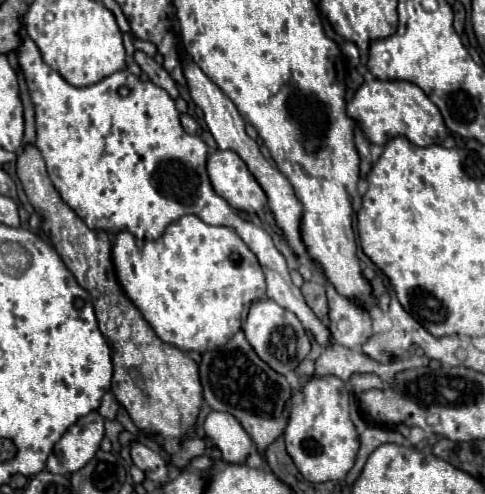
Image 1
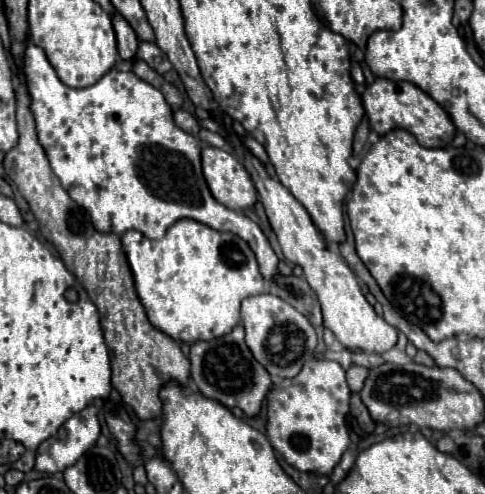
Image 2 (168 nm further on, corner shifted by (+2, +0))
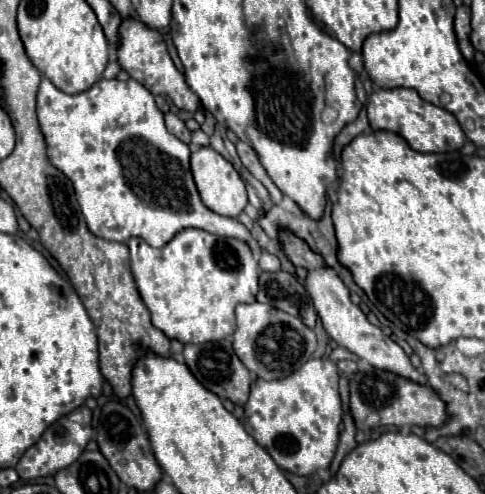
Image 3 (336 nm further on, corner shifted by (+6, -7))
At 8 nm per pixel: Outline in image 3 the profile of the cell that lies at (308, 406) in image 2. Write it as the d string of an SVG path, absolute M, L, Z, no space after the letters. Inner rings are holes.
M311 358L301 370L287 376L285 380L255 380L251 386L251 396L245 408L245 430L271 454L279 468L309 476L317 470L327 470L337 444L339 444L339 424L341 424L341 398L339 398L339 370L333 362Z

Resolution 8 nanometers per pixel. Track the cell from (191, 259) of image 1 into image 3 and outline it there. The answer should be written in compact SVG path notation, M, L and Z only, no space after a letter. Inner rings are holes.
M185 228L163 248L153 248L141 238L131 238L127 246L131 252L131 272L141 300L151 312L151 322L171 340L179 340L181 344L201 344L229 338L235 332L235 306L241 302L255 302L259 266L249 246L237 238L223 238L205 230Z

